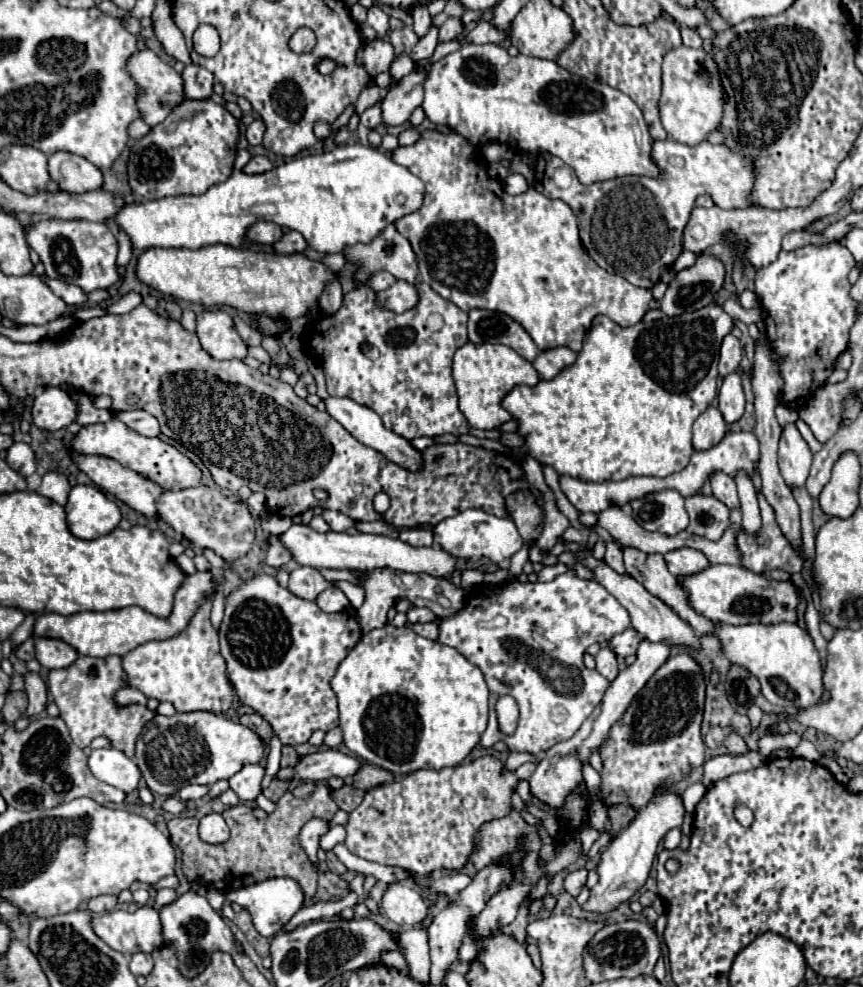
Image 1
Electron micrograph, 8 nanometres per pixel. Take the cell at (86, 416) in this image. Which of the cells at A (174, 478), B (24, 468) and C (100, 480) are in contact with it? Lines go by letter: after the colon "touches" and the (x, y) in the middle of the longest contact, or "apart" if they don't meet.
A: touches (97, 423)
B: apart
C: apart

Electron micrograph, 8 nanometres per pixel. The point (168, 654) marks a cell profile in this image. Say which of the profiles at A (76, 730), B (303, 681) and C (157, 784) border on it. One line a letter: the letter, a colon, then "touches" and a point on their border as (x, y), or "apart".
A: touches (123, 671)
B: touches (226, 662)
C: touches (200, 710)

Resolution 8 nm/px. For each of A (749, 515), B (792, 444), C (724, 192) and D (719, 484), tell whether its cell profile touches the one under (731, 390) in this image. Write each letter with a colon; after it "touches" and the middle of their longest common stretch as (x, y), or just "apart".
A: apart
B: apart
C: apart
D: apart

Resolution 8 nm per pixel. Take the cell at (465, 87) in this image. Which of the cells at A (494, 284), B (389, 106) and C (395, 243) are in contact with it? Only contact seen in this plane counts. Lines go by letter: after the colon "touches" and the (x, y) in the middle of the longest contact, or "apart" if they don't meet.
A: touches (466, 139)
B: touches (422, 87)
C: apart

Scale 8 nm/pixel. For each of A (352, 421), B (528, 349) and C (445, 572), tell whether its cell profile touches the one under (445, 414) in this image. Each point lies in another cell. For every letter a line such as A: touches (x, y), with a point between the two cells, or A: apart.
A: touches (374, 412)
B: touches (467, 326)
C: apart

